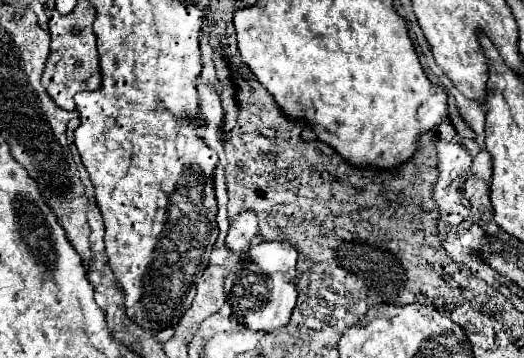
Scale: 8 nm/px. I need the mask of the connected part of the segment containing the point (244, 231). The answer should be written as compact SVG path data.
M247 209L241 211L237 217L231 219L225 243L229 249L237 251L237 253L245 253L245 249L249 249L249 245L253 243L253 239L257 237L257 215L255 211Z

